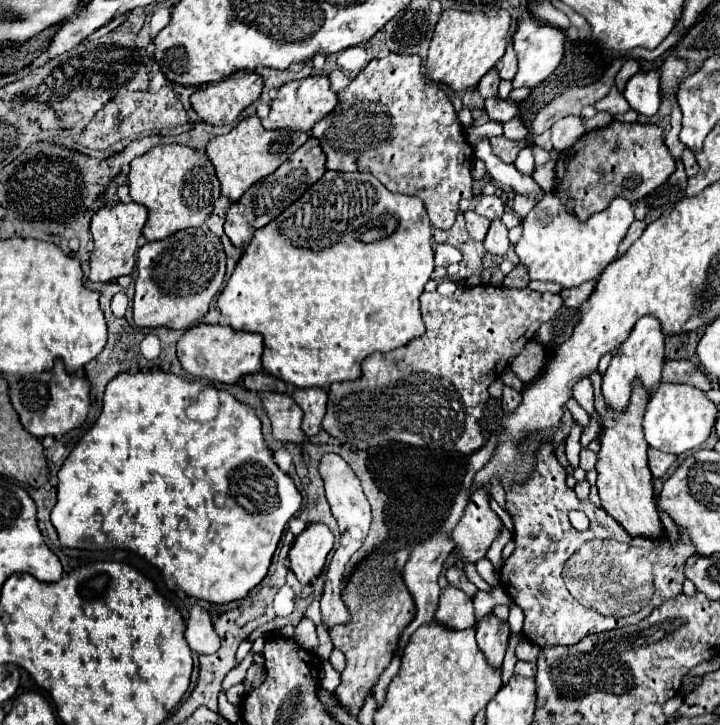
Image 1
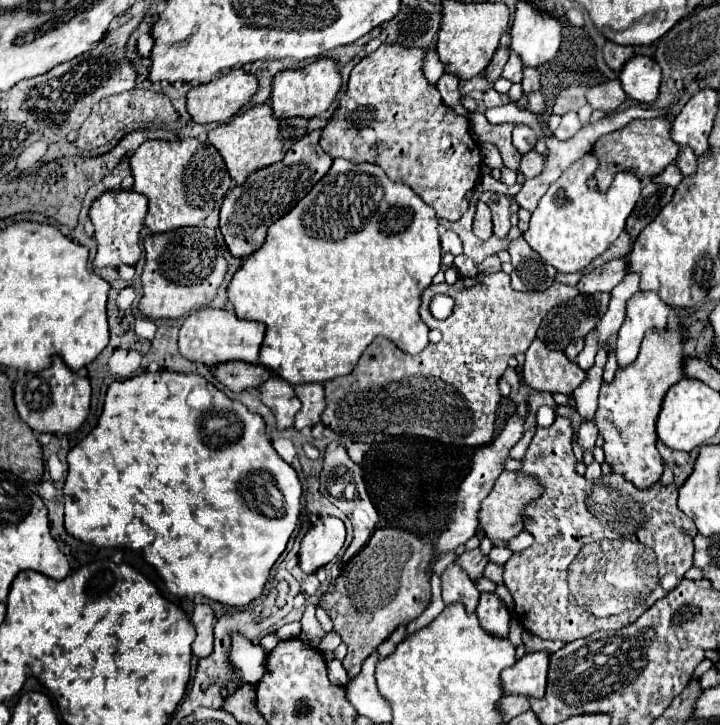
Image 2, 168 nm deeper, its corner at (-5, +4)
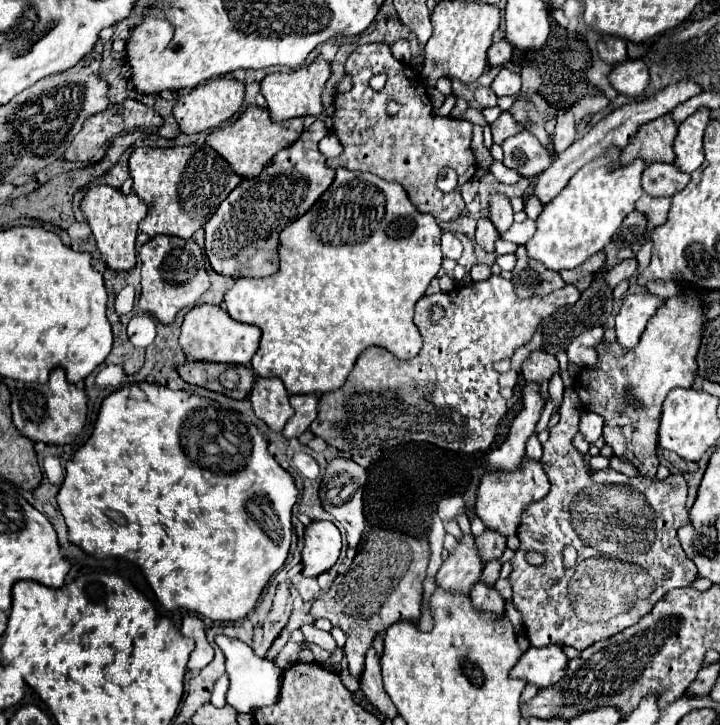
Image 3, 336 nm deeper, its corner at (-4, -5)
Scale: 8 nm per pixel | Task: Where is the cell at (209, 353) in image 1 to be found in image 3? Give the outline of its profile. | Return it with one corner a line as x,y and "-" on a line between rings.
199,304
193,306
181,324
179,344
187,356
187,360
207,360
207,362
225,362
225,364
245,364
251,366
251,358
259,348
261,330
233,320
227,310
215,304

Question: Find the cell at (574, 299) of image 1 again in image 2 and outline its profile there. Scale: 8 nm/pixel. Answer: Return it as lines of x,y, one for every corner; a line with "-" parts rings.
612,259
598,269
592,269
582,275
578,283
580,293
608,293
612,291
626,275
626,259

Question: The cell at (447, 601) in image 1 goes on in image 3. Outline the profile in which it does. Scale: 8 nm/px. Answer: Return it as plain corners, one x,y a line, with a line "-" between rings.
471,534
457,538
457,548
449,554
437,572
437,586
445,590
459,590
469,594
471,586
481,578
483,560

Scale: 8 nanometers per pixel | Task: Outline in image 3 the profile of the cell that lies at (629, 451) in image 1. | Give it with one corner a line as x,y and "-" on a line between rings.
683,286
681,296
671,296
661,302
635,348
627,350
619,342
599,342
595,346
597,362
581,368
575,376
577,382
573,390
583,408
605,418
605,442
613,448
615,456
633,462
643,476
655,476
659,466
655,448
665,396
677,386
691,388
695,382
695,358
701,344
701,332
701,300
691,288

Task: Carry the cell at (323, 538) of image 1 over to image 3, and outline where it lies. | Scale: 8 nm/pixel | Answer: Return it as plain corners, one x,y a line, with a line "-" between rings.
327,520
311,522
305,528
303,542
305,546
301,556
305,576
319,576
337,562
341,552
341,534
335,524

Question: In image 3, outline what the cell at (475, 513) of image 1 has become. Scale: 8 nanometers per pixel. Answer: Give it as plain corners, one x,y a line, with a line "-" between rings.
523,456
521,464
513,472
489,472
481,478
481,486
477,492
475,502
475,514
485,522
487,528
493,528
495,532
501,532
503,536
517,534
517,524
521,520
521,512
525,504
541,500
549,492
549,478
543,470
541,460
531,460
529,456

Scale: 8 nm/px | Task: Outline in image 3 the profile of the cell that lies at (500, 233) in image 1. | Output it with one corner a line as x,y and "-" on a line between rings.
491,192
489,198
489,220
495,224
499,232
505,232
513,224
513,208
509,198
501,192

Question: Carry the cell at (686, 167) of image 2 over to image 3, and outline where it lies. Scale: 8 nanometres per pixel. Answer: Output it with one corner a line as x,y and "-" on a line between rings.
649,164
643,172
643,190
649,196
675,196
677,192
681,192
687,184
689,184
691,176
679,172
673,164

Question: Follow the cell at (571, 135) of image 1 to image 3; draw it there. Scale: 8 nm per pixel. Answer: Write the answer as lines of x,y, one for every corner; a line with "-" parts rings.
559,110
557,114
557,126
553,134
553,150
561,154
567,150
575,140
575,122
573,122
573,112
571,110

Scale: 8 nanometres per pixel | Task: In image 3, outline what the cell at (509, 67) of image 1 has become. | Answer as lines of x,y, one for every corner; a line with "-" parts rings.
501,68
497,78
493,80
491,88
497,96
517,96
517,92
521,90
521,76
507,68

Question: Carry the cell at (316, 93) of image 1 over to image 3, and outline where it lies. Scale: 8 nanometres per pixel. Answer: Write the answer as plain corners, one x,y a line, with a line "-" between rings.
317,56
309,66
301,66
293,72
277,72
277,74
267,74
261,82
261,94
267,100
271,120
289,120
297,116
319,116
323,106
321,106
321,92
331,76
331,66
323,56

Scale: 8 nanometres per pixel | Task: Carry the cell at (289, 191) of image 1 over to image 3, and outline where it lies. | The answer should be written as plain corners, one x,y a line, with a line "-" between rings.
313,122
289,148
277,152
259,176
241,180
241,184
221,202
213,218
205,224
205,256
217,274
231,278
261,278
271,276
279,270
279,232
301,218
335,178
335,170
325,164
325,156
317,148
319,140
327,134
329,132
323,122

